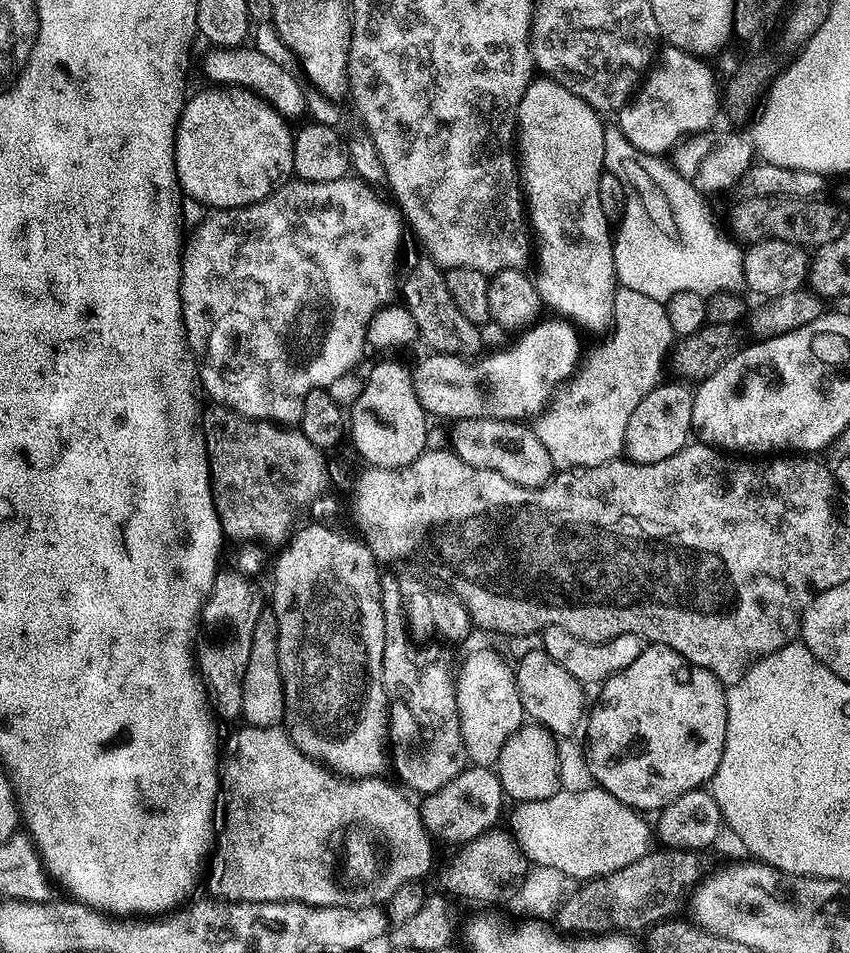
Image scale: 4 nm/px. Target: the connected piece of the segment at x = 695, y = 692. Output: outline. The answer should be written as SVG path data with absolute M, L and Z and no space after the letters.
M648 644L626 670L599 685L598 692L600 697L586 716L586 751L590 774L599 787L614 794L628 808L663 810L682 794L697 791L711 781L726 746L728 693L710 670L691 664L673 648Z

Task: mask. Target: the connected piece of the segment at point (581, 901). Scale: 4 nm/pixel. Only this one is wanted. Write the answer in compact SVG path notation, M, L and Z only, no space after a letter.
M664 848L663 850L650 850L638 862L618 870L612 876L602 876L595 880L589 880L583 886L577 887L575 892L561 906L554 917L554 924L557 929L568 934L608 934L617 924L617 929L632 930L628 928L644 928L663 922L673 915L672 912L680 904L680 895L691 889L697 883L696 856L692 850L682 848Z

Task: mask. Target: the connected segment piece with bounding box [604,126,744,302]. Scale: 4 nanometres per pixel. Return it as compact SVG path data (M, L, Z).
M608 126L604 130L604 166L609 172L613 172L618 178L618 182L622 182L622 186L628 191L628 201L624 204L624 214L618 222L620 229L615 229L614 239L612 241L612 253L614 254L614 270L619 287L629 288L637 294L646 294L646 298L654 298L655 300L666 302L674 294L679 292L693 292L702 297L709 297L714 292L723 292L725 290L736 290L744 284L744 248L741 247L735 239L723 236L716 229L716 224L712 221L712 216L708 213L708 208L704 205L705 197L696 189L693 181L687 180L684 176L679 176L676 169L672 167L667 159L659 156L651 156L642 150L638 150L638 146L634 146L626 138L626 134L622 132L618 126Z

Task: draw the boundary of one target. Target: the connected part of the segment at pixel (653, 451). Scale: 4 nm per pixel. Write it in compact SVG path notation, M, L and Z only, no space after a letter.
M683 383L658 384L655 388L644 396L642 402L638 404L626 426L626 438L624 439L624 454L633 464L650 465L652 462L660 462L664 458L670 457L684 448L689 443L692 434L693 420L693 391Z

